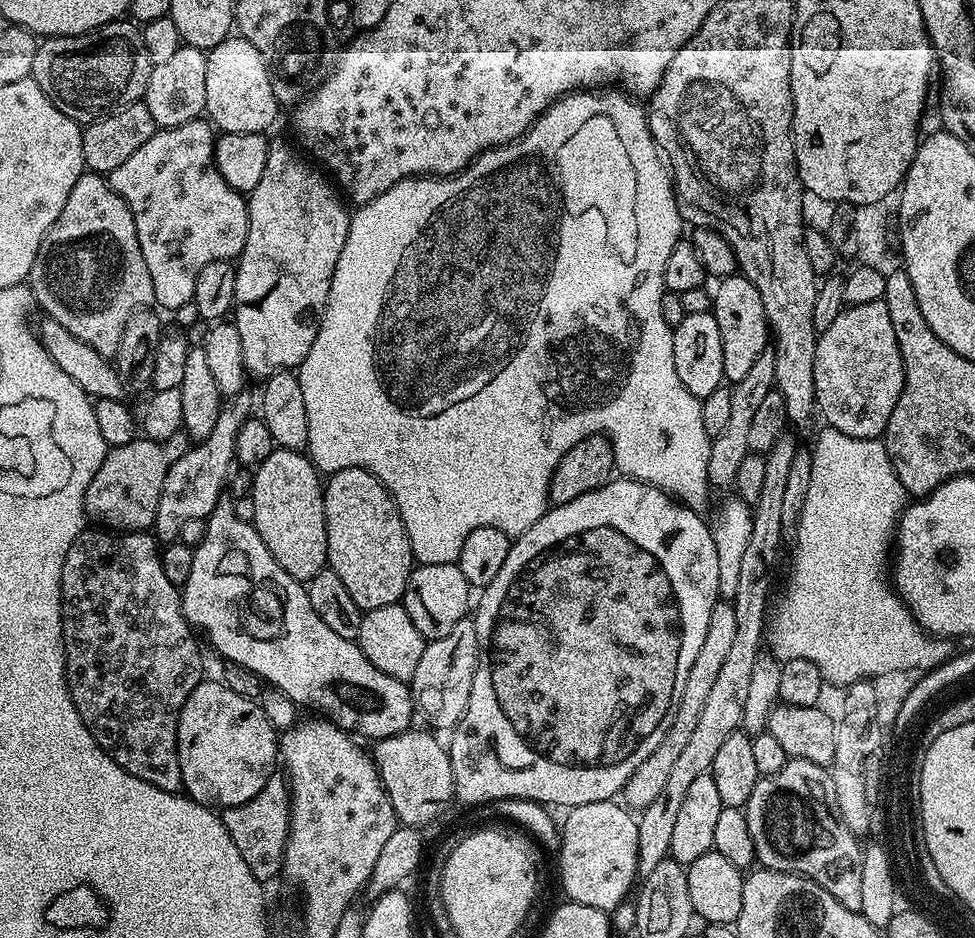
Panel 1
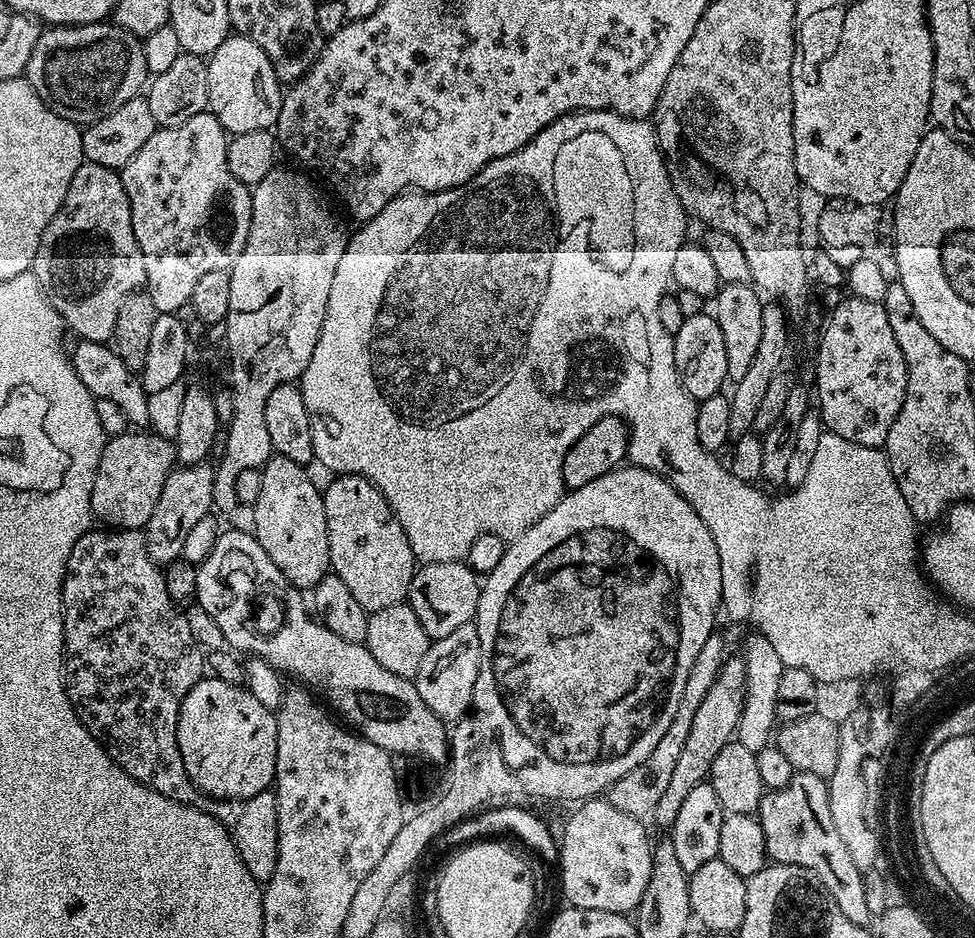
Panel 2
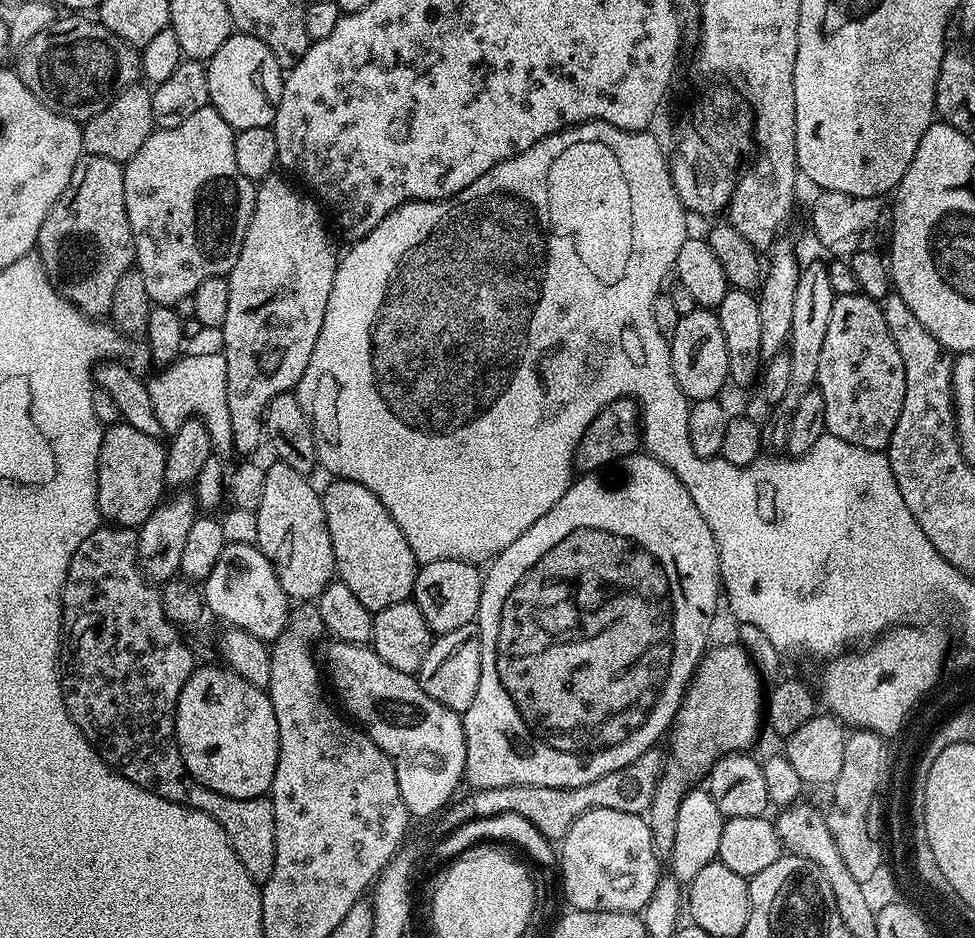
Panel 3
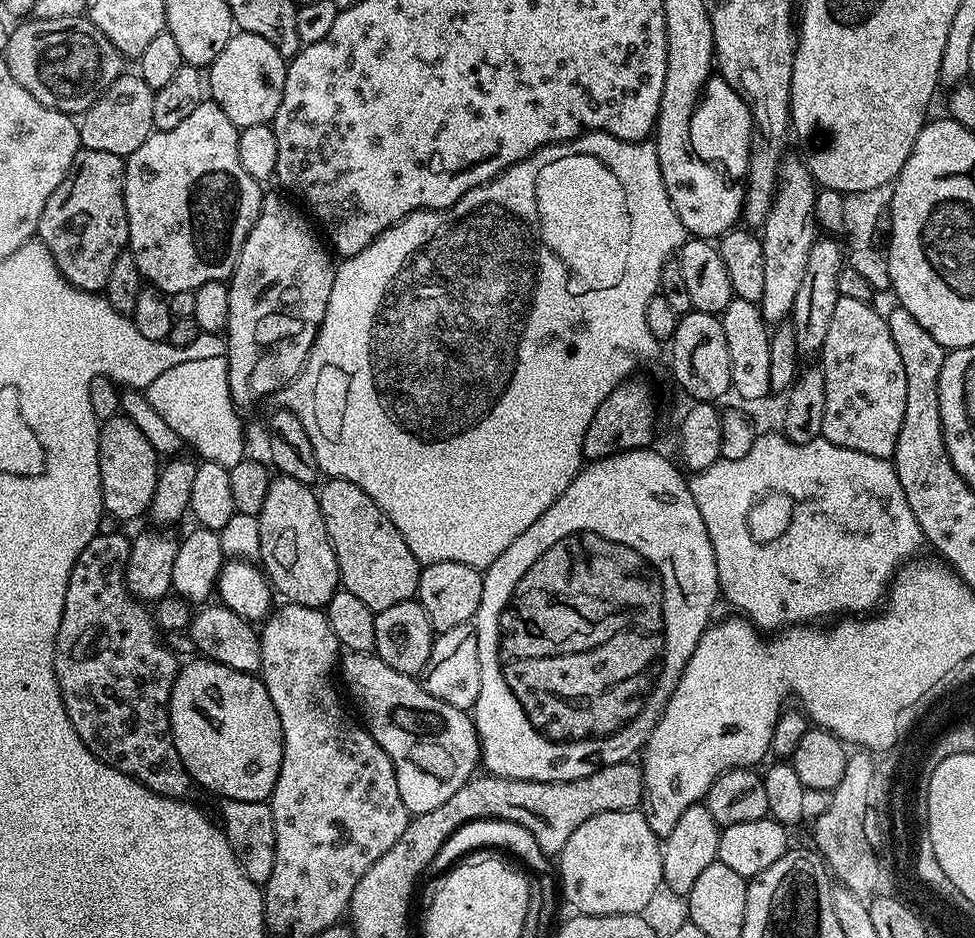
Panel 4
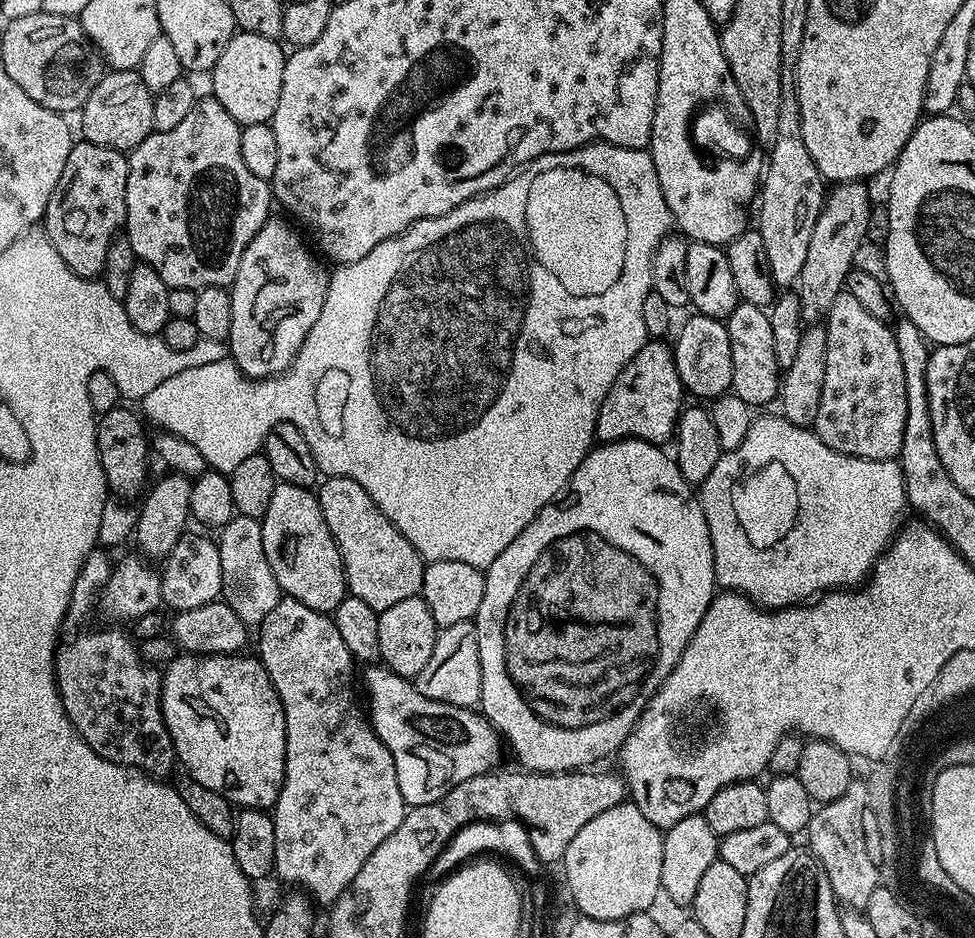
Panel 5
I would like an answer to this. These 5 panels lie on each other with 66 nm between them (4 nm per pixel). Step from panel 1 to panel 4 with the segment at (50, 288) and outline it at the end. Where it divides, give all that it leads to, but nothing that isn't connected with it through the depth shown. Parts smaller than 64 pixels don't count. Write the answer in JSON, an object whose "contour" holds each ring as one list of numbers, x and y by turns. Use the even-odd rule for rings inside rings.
{"contour":[[81,148,66,178,62,178,58,190,50,194,42,210,38,239,54,258,60,273,83,292,103,293,118,254,128,247,125,163,125,157,118,154]]}

